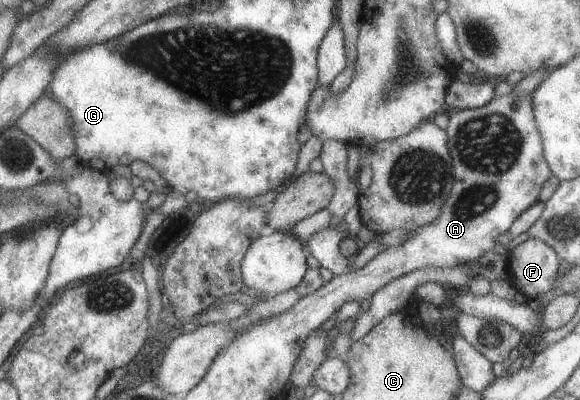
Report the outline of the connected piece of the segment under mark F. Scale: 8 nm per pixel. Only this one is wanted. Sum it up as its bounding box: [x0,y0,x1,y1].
[506,238,560,303]

